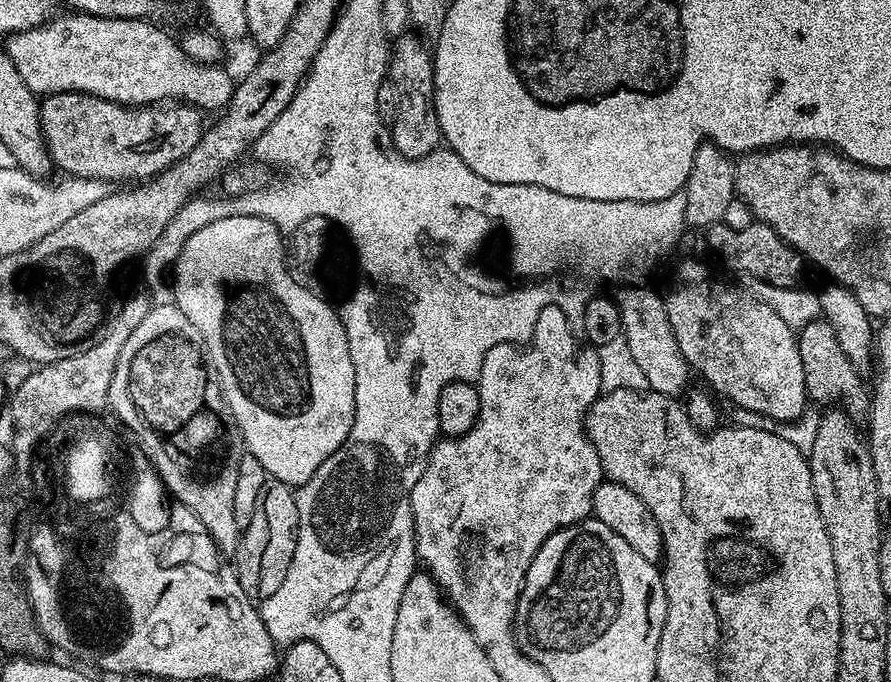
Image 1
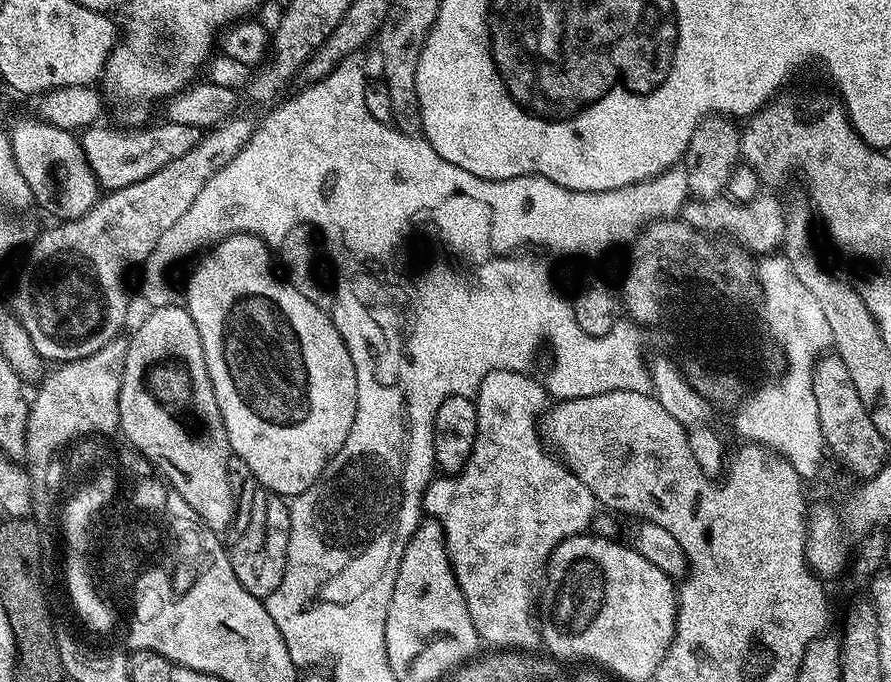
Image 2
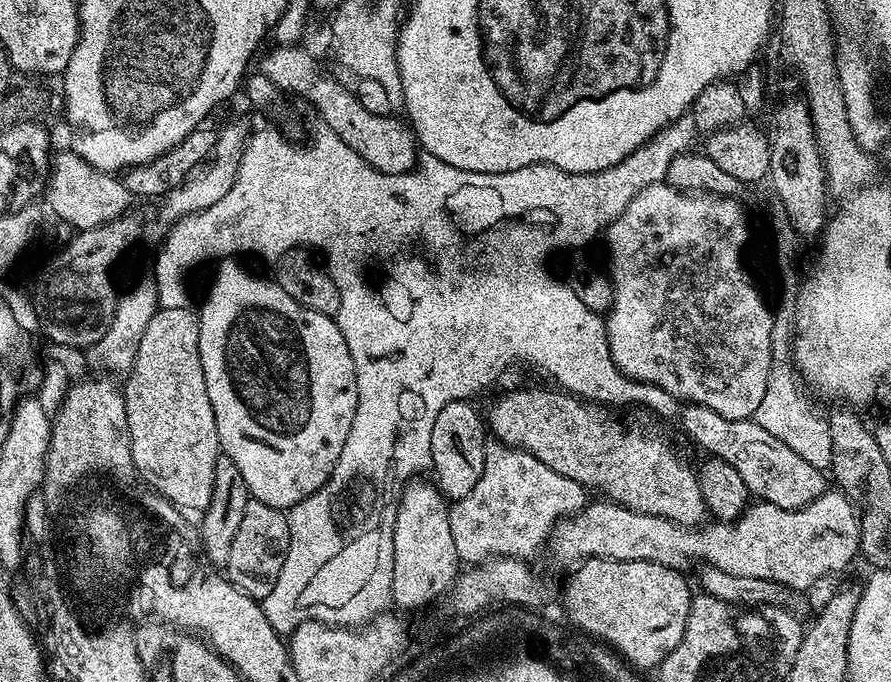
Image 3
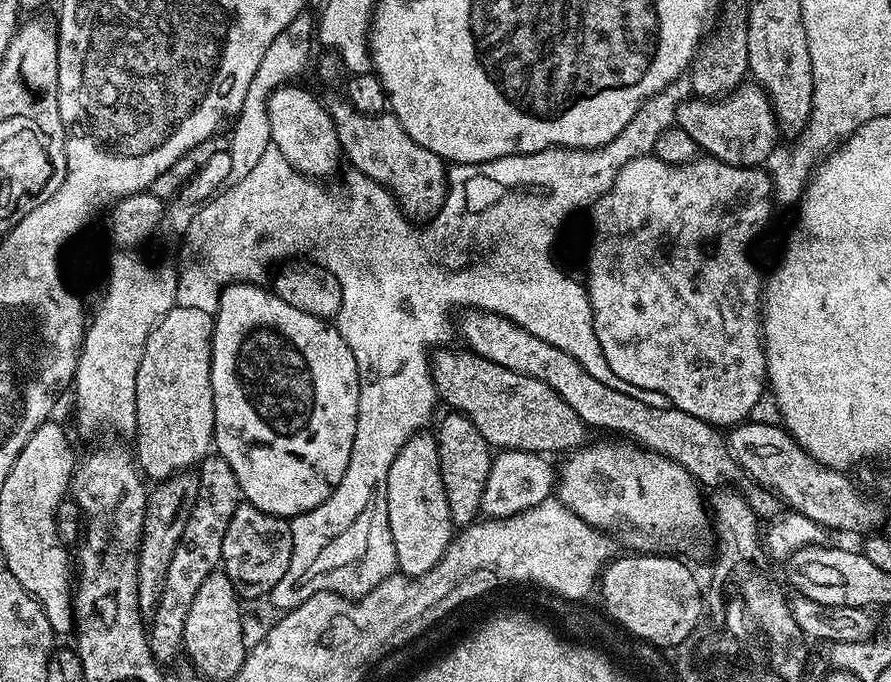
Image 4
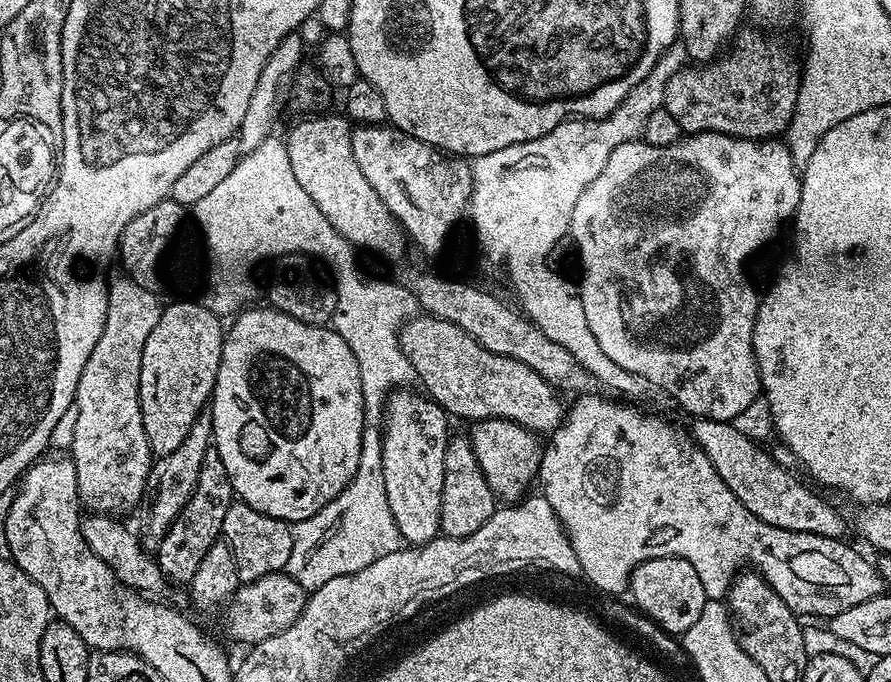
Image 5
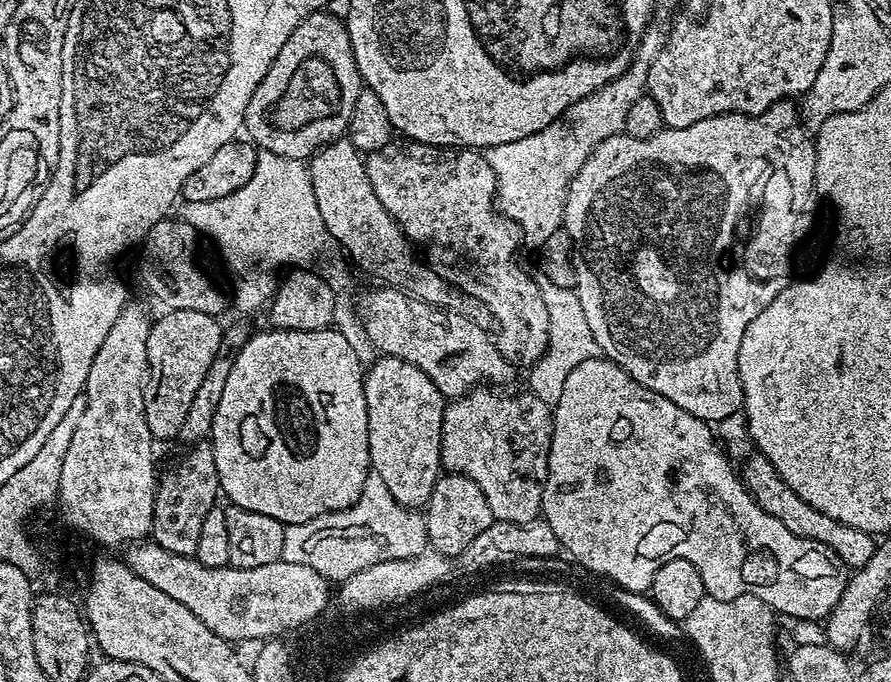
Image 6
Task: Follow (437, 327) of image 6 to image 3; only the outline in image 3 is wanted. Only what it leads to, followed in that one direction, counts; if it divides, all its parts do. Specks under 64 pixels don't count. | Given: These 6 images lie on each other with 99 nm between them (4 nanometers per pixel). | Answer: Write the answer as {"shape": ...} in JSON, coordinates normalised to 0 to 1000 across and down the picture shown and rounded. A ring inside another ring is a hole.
{"shape":[[[579,569],[567,581],[561,581],[545,604],[545,622],[558,647],[585,657],[604,677],[613,677],[617,689],[626,689],[635,701],[644,701],[657,717],[670,716],[684,735],[705,743],[721,754],[741,755],[756,767],[785,770],[791,761],[792,746],[781,692],[763,674],[754,651],[736,628],[722,628],[718,622],[699,622],[690,610],[688,600],[668,589],[660,591],[632,572],[618,575],[615,569]]]}

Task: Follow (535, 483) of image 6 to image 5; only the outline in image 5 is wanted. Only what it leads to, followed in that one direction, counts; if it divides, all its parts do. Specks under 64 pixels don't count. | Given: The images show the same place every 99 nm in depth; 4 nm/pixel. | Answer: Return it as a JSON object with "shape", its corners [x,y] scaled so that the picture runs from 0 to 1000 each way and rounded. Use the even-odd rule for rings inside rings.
{"shape":[[[535,616],[529,628],[527,650],[536,672],[536,683],[541,683],[541,695],[545,695],[545,707],[552,723],[566,736],[589,732],[594,726],[593,714],[597,704],[599,710],[606,695],[607,641],[575,616]]]}

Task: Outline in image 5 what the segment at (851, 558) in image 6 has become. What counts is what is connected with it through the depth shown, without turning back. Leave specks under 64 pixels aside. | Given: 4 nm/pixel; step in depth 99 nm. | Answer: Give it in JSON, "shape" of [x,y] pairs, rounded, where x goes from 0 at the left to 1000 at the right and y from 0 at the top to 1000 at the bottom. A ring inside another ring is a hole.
{"shape":[[[785,613],[776,617],[774,638],[780,645],[785,657],[790,658],[790,664],[801,683],[801,689],[806,695],[806,701],[810,701],[810,707],[815,707],[815,713],[819,713],[819,718],[824,718],[824,724],[828,730],[828,736],[833,736],[833,742],[837,742],[837,748],[842,748],[842,754],[850,757],[855,765],[860,765],[864,771],[873,771],[878,777],[887,777],[888,780],[899,780],[900,783],[918,783],[923,789],[936,789],[937,792],[947,792],[954,768],[947,764],[947,757],[941,746],[928,739],[916,723],[910,721],[900,705],[893,698],[884,694],[886,688],[879,680],[871,676],[870,667],[865,661],[861,663],[850,647],[841,645],[835,636],[832,636],[824,625],[815,616],[788,616]]]}

